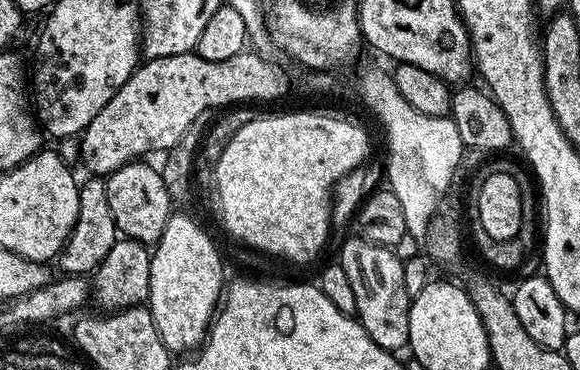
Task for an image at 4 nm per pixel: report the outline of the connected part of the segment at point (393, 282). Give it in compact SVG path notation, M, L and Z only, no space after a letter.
M360 236L353 237L342 246L340 264L356 296L354 314L373 342L385 350L398 352L401 346L403 349L410 341L408 320L412 295L404 288L403 262L396 258L391 247L373 246Z

